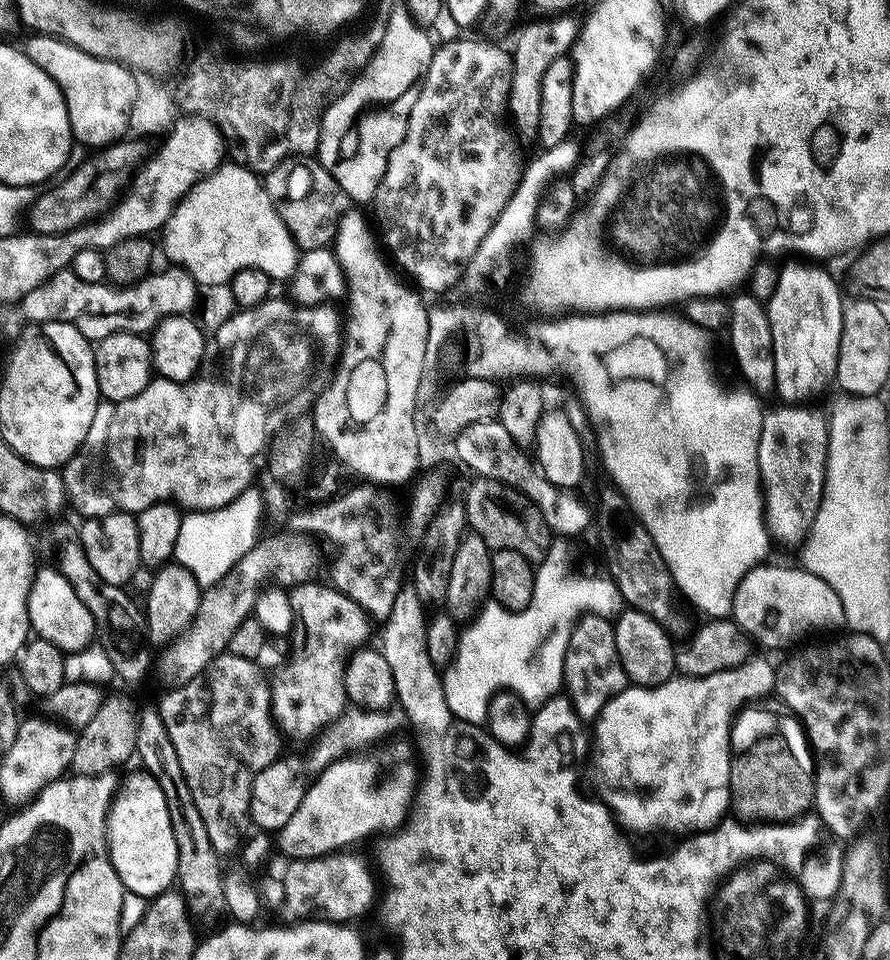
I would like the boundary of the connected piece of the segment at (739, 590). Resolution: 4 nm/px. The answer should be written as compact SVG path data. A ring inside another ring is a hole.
M761 562L751 568L738 582L734 594L731 619L749 638L766 648L784 648L795 640L803 641L808 638L803 636L811 632L828 634L831 628L845 627L842 602L838 602L838 594L834 594L822 578L798 566L782 568L768 563Z

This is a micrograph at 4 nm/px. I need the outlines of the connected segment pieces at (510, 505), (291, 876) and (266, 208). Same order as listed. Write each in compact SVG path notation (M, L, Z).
M483 478L473 479L473 484L468 490L466 499L466 524L475 535L486 542L486 546L493 550L518 550L522 558L533 562L545 560L554 543L554 533L546 526L546 518L538 510L534 502L530 502L521 492L510 488L506 484L499 484L497 480Z
M352 850L339 854L317 856L313 854L308 860L288 860L288 876L283 877L284 903L283 911L288 913L292 908L300 911L304 918L327 918L332 922L356 922L359 916L373 911L378 900L376 880L368 869L368 864Z
M225 162L205 180L200 180L186 195L176 203L162 229L164 252L171 263L185 268L197 285L226 284L238 270L257 268L274 282L291 281L292 275L300 265L301 249L297 248L290 230L282 222L270 194L266 194L264 181L251 167L243 163Z

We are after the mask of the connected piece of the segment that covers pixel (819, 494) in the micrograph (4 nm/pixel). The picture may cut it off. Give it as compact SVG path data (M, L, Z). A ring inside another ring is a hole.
M780 406L784 408L776 408L773 412L770 410L764 412L764 421L762 422L762 430L758 438L758 470L760 471L760 487L764 498L764 519L768 525L768 530L773 541L776 540L780 544L796 544L799 545L804 537L808 535L808 528L814 522L814 518L818 514L818 506L824 497L824 471L826 470L826 462L828 461L828 418L822 411L816 408L808 408L812 406Z

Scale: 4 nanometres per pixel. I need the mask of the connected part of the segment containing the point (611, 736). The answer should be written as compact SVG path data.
M749 658L742 664L728 666L725 672L712 672L698 676L677 675L657 688L637 688L629 686L618 695L612 696L610 702L600 711L594 721L596 727L596 749L592 752L592 772L596 775L595 795L608 807L617 824L621 829L632 832L684 832L680 834L695 834L707 832L709 828L716 827L725 819L730 808L730 797L728 795L728 765L730 763L730 729L736 718L736 713L741 708L765 699L767 692L771 693L776 687L776 668L768 660L755 660Z

